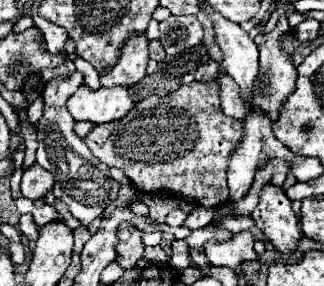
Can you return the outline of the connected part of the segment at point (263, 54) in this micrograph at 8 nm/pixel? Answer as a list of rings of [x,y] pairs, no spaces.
[[[281,17],[277,27],[271,33],[267,33],[265,39],[258,45],[262,76],[258,79],[256,87],[260,94],[253,97],[253,105],[265,109],[271,117],[277,117],[281,101],[289,97],[289,93],[293,93],[297,79],[295,65],[287,59],[287,55],[279,47],[279,37],[285,35],[285,29],[291,27],[287,19]]]

